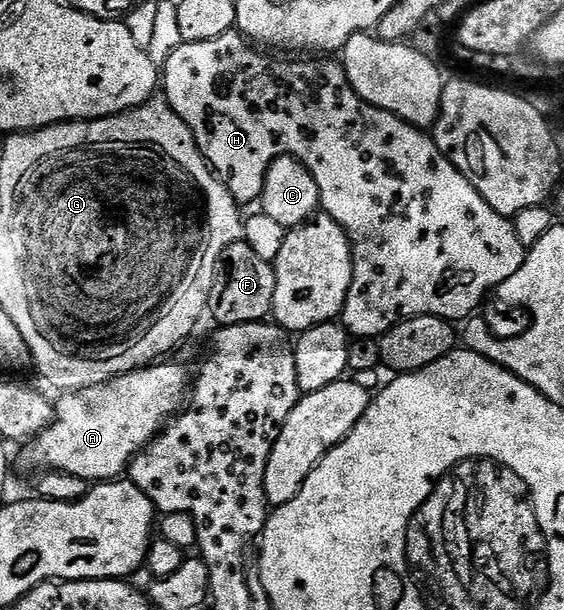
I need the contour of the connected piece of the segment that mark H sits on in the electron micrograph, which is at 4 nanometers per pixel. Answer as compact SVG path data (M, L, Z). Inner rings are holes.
M234 30L227 34L219 34L219 38L207 38L207 42L181 42L178 48L170 54L163 64L163 96L169 105L187 122L191 134L196 138L201 152L210 168L221 177L222 182L229 187L231 194L242 205L260 201L265 171L273 160L281 156L294 156L315 178L315 186L319 186L321 208L324 215L335 218L349 239L353 251L353 277L349 293L345 299L345 309L341 311L339 320L350 337L372 336L380 338L387 330L391 330L401 320L409 320L413 316L438 316L450 322L464 321L472 317L473 312L486 303L487 297L519 266L523 266L527 249L519 242L513 229L512 219L500 216L494 208L471 186L471 182L455 165L439 150L436 139L428 131L422 130L416 124L408 124L395 114L368 104L351 86L345 73L344 63L333 58L293 58L297 60L276 60L268 51L254 46L240 31Z

